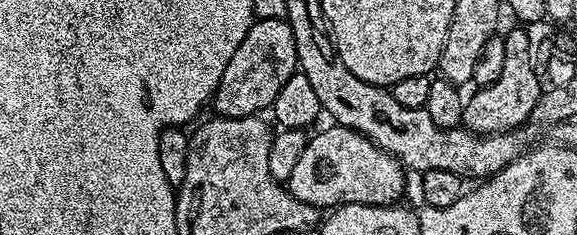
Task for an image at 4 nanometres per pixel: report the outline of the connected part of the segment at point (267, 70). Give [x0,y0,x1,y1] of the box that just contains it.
[214,18,299,118]

